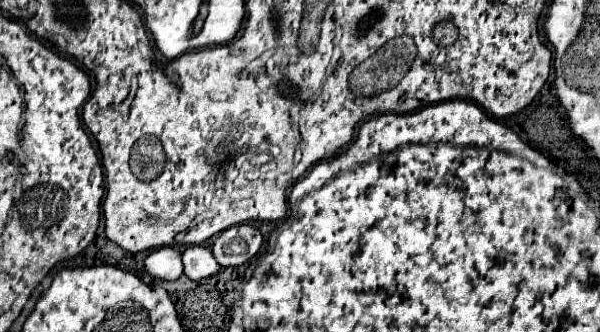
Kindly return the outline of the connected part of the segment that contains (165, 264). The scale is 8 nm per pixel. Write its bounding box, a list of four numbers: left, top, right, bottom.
[145,248,183,280]

